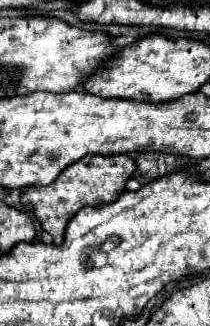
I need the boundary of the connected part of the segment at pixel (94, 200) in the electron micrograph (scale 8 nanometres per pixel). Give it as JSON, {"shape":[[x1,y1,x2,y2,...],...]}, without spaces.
{"shape":[[86,155,74,165,66,167,58,179,46,187,22,189,22,205,36,215,44,231,48,231,56,245,62,245,68,221,82,207,100,207,116,201,126,189,126,181,134,175,136,161,130,155]]}

